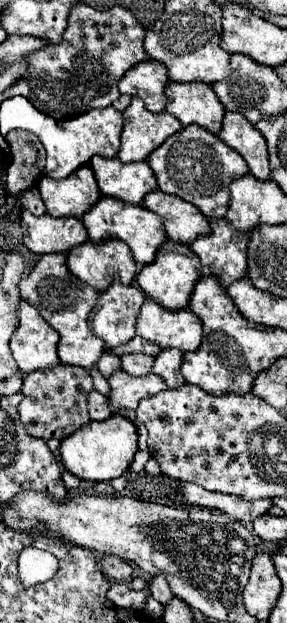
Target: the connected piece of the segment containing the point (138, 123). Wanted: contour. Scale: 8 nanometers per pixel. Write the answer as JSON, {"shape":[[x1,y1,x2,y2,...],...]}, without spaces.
{"shape":[[140,98,124,110,124,130,118,158,122,162,146,160,168,136,180,132,184,126,168,112,152,114]]}

